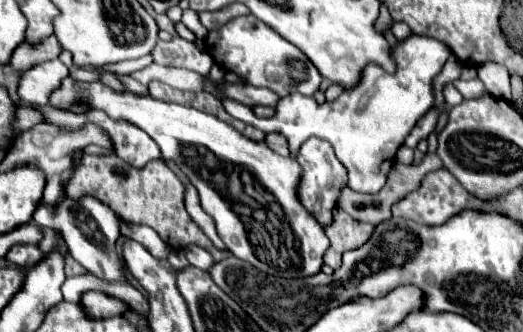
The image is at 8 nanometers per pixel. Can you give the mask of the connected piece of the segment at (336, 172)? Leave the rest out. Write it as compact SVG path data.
M310 138L306 140L296 156L298 164L302 166L302 176L300 176L300 184L298 184L298 198L302 200L302 206L326 228L332 224L332 212L336 210L340 192L344 190L348 176L346 176L346 168L340 164L340 160L334 154L332 144L328 144L326 140L320 138Z

